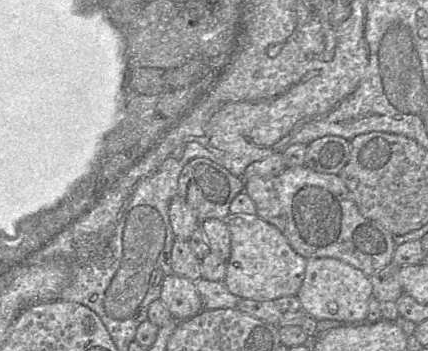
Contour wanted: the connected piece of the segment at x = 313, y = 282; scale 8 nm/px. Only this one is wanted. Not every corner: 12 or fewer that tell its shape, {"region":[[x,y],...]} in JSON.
{"region":[[334,258],[306,259],[297,293],[319,320],[367,320],[370,277]]}

